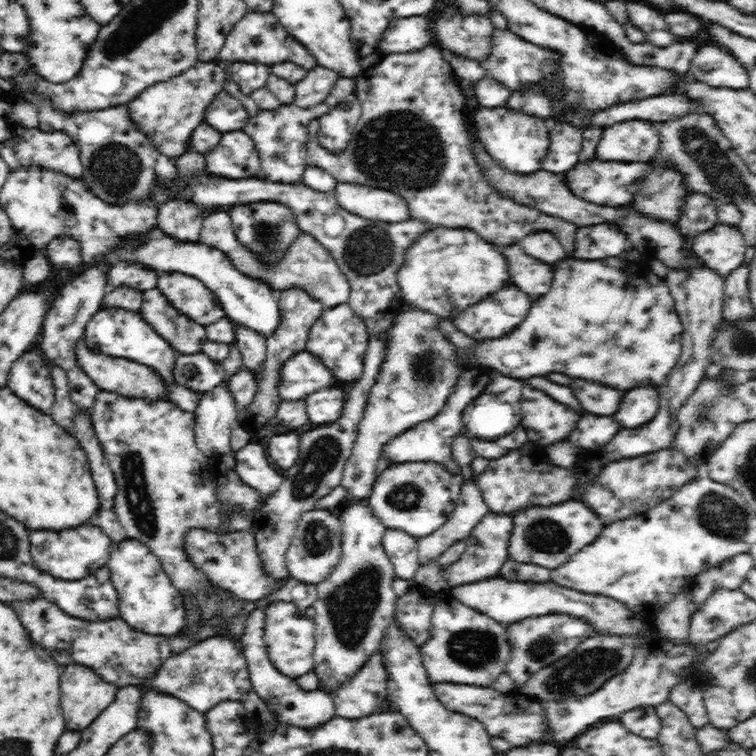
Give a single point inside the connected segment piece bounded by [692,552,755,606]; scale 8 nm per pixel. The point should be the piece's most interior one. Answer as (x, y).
(733, 572)

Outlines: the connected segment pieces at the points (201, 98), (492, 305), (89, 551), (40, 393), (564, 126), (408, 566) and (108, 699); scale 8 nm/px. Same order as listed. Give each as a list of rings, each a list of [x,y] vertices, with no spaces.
[[[219,60],[217,61],[197,61],[192,68],[184,70],[178,76],[173,76],[166,81],[159,81],[151,88],[144,90],[134,100],[127,103],[127,109],[131,116],[131,121],[138,130],[141,130],[150,140],[151,143],[170,159],[184,154],[190,147],[189,140],[195,128],[205,122],[206,110],[210,107],[212,100],[219,95],[227,83],[228,71]]]
[[[515,285],[506,286],[498,292],[494,292],[487,299],[460,311],[455,317],[450,318],[452,324],[463,334],[470,335],[475,341],[486,339],[499,339],[512,333],[525,319],[532,307],[534,300]]]
[[[91,522],[74,525],[73,528],[58,529],[60,532],[30,532],[32,560],[44,568],[44,573],[60,580],[80,580],[107,565],[116,543],[99,526]]]
[[[30,350],[12,364],[6,385],[16,396],[50,415],[55,386],[49,364],[39,351]]]
[[[555,122],[550,126],[550,146],[542,168],[551,173],[566,173],[576,162],[582,148],[580,127],[570,123]]]
[[[387,528],[383,534],[383,547],[394,565],[398,578],[412,579],[420,569],[417,539],[407,532]]]
[[[70,664],[64,667],[62,678],[60,678],[60,702],[64,712],[67,728],[74,731],[82,731],[88,728],[90,723],[106,708],[114,702],[118,687],[112,683],[104,681],[94,669],[78,664]]]

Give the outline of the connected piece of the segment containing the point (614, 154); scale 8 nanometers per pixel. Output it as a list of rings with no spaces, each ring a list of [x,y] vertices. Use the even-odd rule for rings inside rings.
[[[627,120],[605,128],[597,146],[598,160],[651,162],[657,158],[660,133],[653,122]]]

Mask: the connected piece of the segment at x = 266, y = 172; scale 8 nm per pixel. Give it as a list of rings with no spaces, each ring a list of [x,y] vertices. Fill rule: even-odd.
[[[339,78],[331,95],[312,108],[300,108],[294,103],[281,105],[276,110],[260,111],[257,115],[249,115],[243,131],[253,138],[261,162],[261,176],[266,180],[284,184],[302,183],[304,169],[308,166],[306,152],[308,123],[319,119],[332,107],[353,96],[354,81]]]

